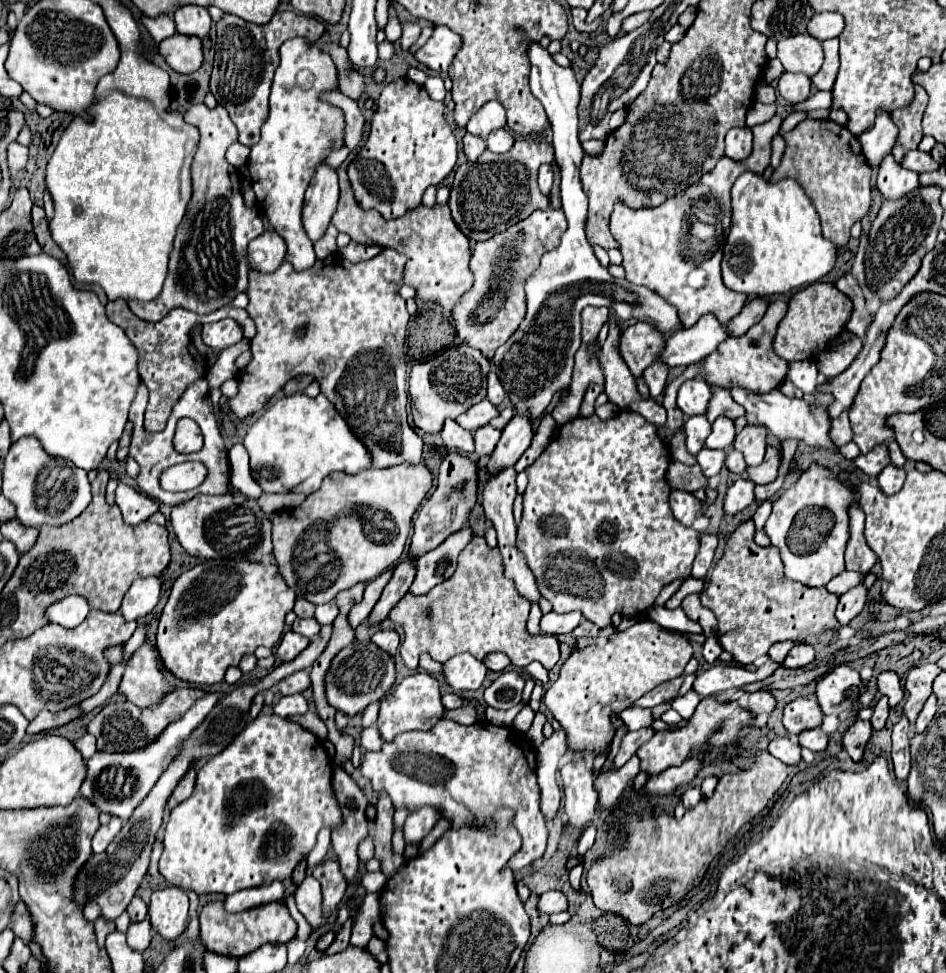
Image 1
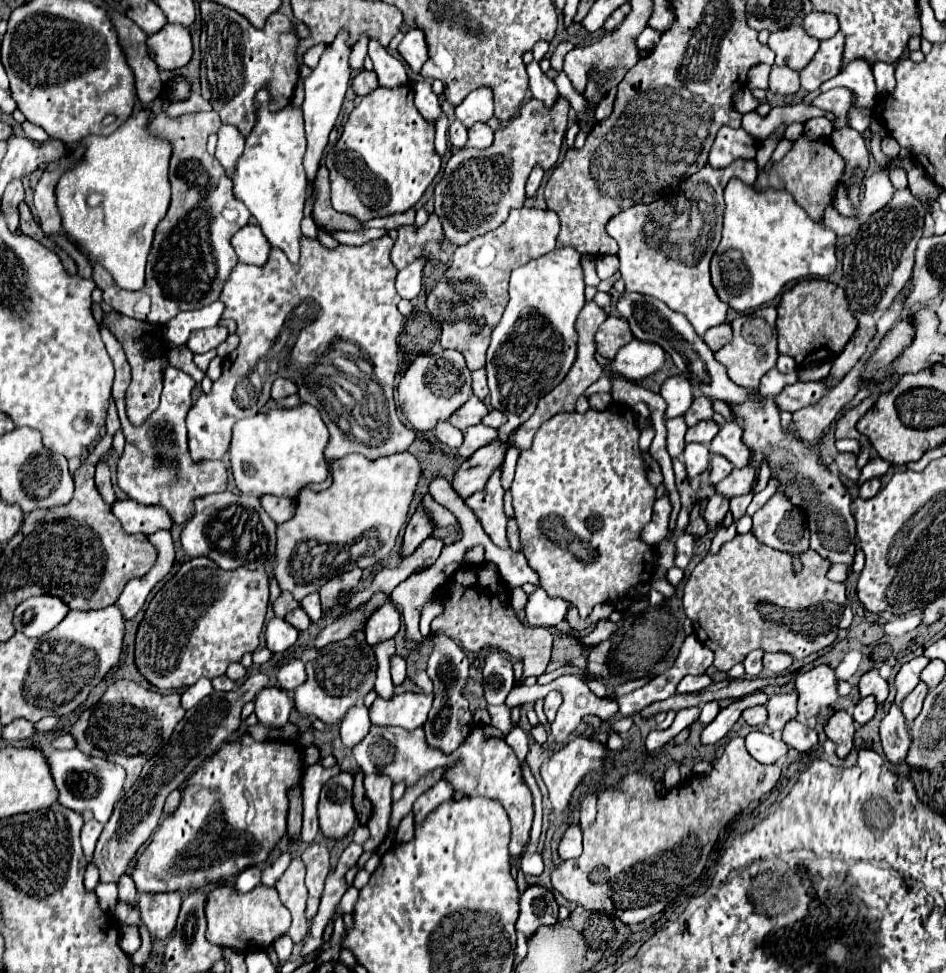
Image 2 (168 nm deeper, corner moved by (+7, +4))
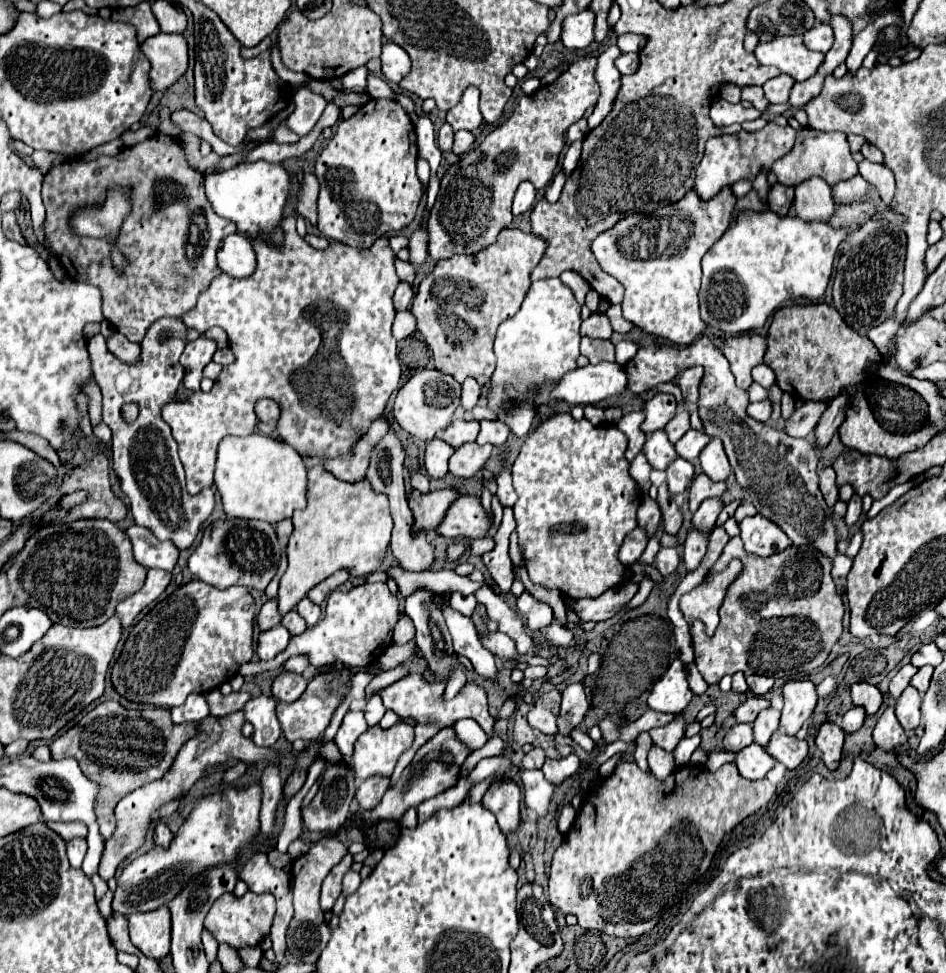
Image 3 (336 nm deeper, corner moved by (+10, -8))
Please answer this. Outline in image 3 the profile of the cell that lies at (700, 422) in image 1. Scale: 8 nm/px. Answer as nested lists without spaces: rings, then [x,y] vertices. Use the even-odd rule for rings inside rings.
[[[656,431],[648,437],[644,453],[654,469],[668,469],[668,465],[678,457],[674,445],[668,441],[668,435],[664,431]]]

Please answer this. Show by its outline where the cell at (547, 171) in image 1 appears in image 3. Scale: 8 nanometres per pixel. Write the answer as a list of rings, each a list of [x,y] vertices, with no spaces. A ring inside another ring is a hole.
[[[524,181],[518,191],[516,191],[516,197],[514,197],[514,203],[512,203],[512,213],[514,215],[522,215],[524,211],[532,209],[534,205],[534,197],[536,197],[536,189],[530,181]]]

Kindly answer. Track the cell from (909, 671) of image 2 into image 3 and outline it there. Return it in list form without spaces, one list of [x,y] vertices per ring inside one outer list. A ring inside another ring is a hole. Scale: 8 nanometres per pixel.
[[[904,665],[904,667],[894,675],[894,679],[890,681],[890,695],[892,695],[894,699],[898,699],[898,697],[902,695],[902,691],[910,685],[910,679],[912,679],[916,673],[918,673],[918,669],[916,669],[914,665]]]

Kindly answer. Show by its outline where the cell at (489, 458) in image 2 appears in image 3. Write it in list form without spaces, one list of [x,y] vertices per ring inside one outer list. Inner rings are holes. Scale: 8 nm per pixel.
[[[446,487],[440,491],[432,491],[432,493],[420,493],[420,491],[412,491],[408,497],[412,515],[414,515],[414,527],[412,531],[426,531],[432,533],[446,517],[450,505],[460,497],[462,493],[458,491],[458,487]]]

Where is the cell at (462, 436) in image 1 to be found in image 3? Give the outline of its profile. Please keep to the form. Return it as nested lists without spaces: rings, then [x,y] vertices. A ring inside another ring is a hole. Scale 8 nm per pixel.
[[[436,437],[428,443],[426,447],[426,459],[424,459],[424,467],[428,471],[430,477],[438,479],[438,477],[444,477],[448,473],[448,459],[450,455],[454,453],[454,447],[448,445],[444,439]]]

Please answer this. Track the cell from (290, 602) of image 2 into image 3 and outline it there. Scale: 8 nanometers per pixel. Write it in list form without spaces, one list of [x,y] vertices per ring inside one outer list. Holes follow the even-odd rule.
[[[270,599],[270,601],[264,603],[264,607],[260,609],[256,621],[258,621],[258,625],[260,625],[262,631],[272,629],[272,627],[276,627],[282,621],[282,615],[278,613],[278,605],[276,605],[274,599]]]

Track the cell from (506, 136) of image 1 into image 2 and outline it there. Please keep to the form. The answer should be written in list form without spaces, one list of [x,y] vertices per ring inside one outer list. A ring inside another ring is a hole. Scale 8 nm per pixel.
[[[475,123],[473,127],[469,127],[467,147],[485,149],[491,145],[491,141],[493,141],[493,129],[487,123]]]

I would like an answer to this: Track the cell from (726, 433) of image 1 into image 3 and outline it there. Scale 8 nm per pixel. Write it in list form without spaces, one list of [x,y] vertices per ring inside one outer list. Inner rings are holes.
[[[690,429],[678,443],[676,443],[676,453],[688,461],[694,461],[700,451],[708,445],[710,437],[704,433],[704,431],[696,431],[696,429]]]

